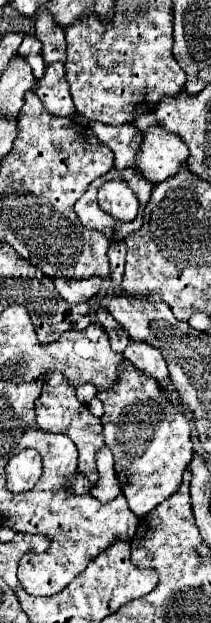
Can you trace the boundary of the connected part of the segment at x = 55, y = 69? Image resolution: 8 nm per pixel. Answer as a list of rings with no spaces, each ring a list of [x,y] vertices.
[[[54,62],[54,64],[46,66],[46,74],[44,74],[42,82],[36,84],[34,92],[38,94],[38,98],[42,100],[42,104],[46,106],[46,110],[50,114],[74,118],[76,110],[74,110],[74,104],[70,98],[68,82],[64,78],[64,64],[62,62]]]

